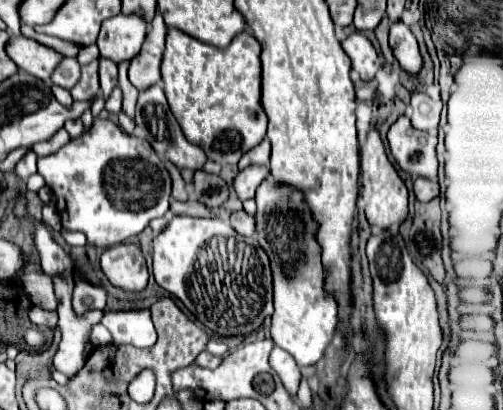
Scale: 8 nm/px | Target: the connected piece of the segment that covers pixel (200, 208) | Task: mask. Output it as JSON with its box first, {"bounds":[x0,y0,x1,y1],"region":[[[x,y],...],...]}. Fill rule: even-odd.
{"bounds":[170,199,212,217],"region":[[[190,199],[188,203],[172,203],[170,211],[172,211],[174,215],[198,215],[198,217],[208,217],[208,215],[212,215],[202,203],[192,201],[192,199]]]}

